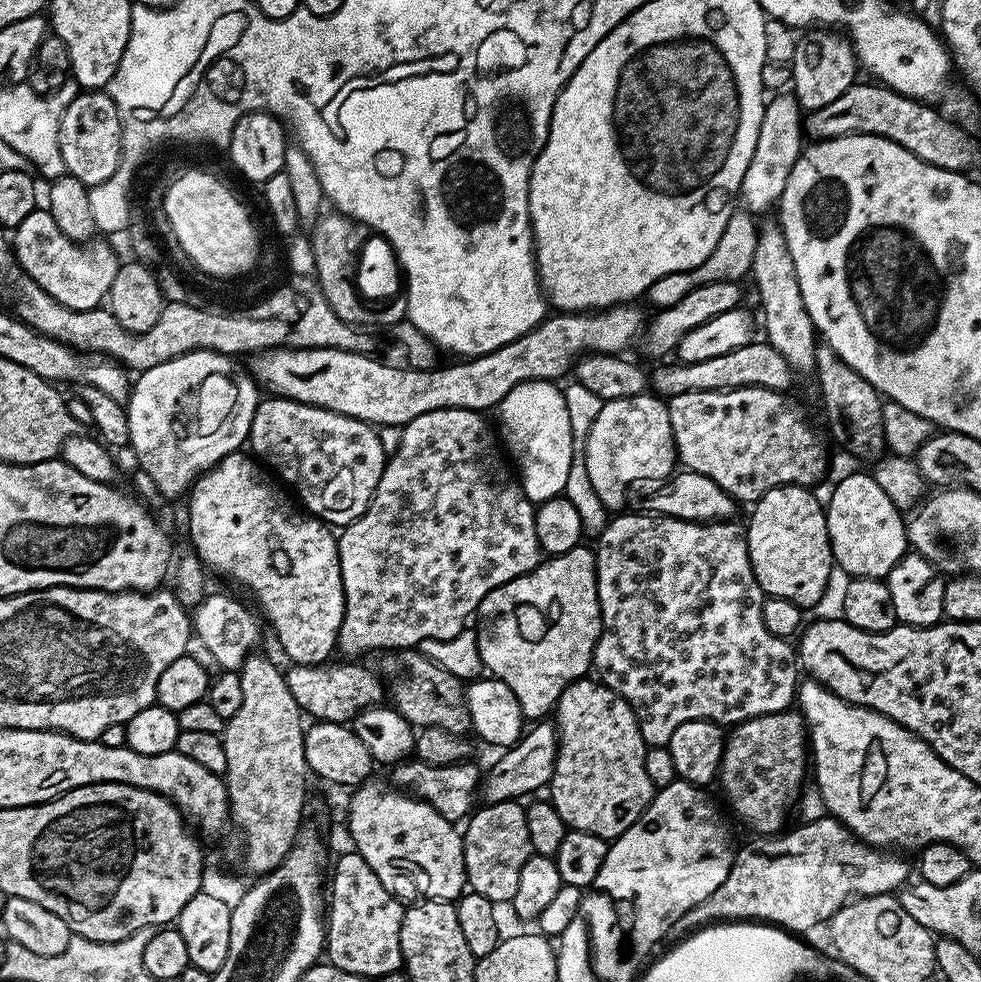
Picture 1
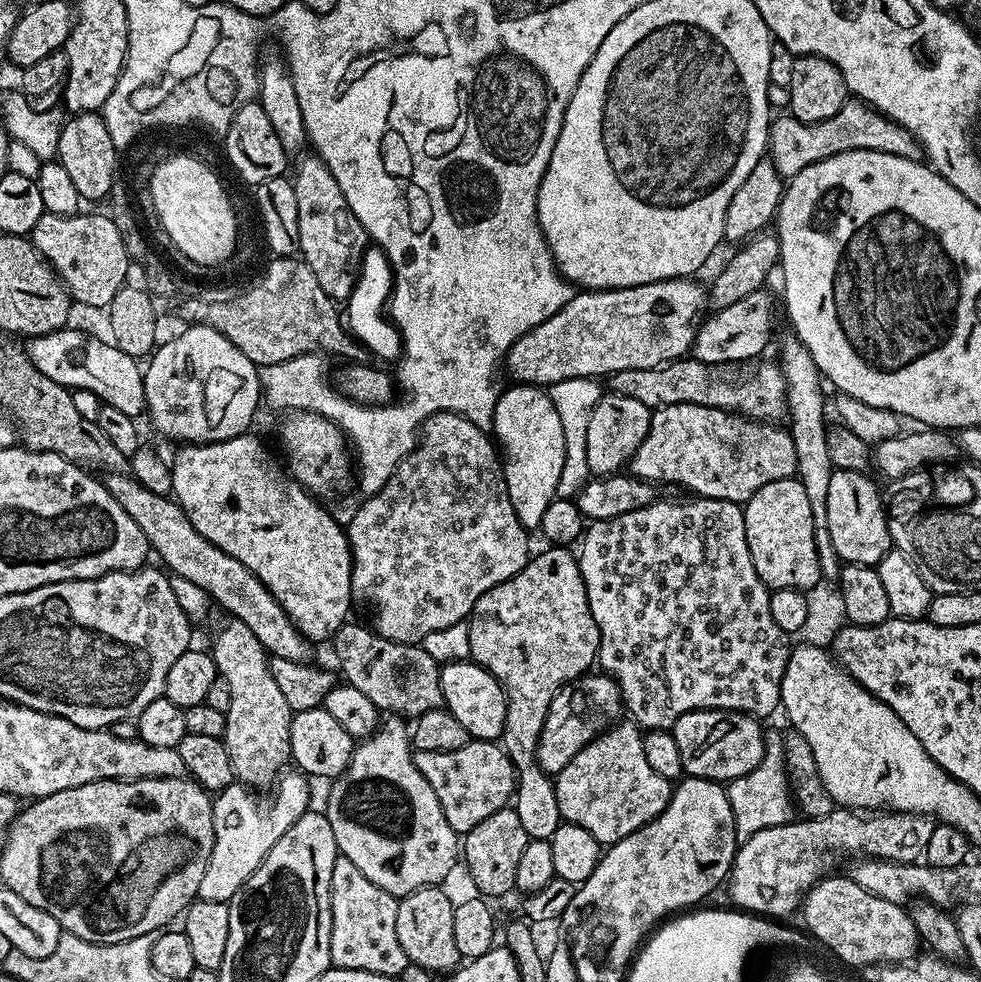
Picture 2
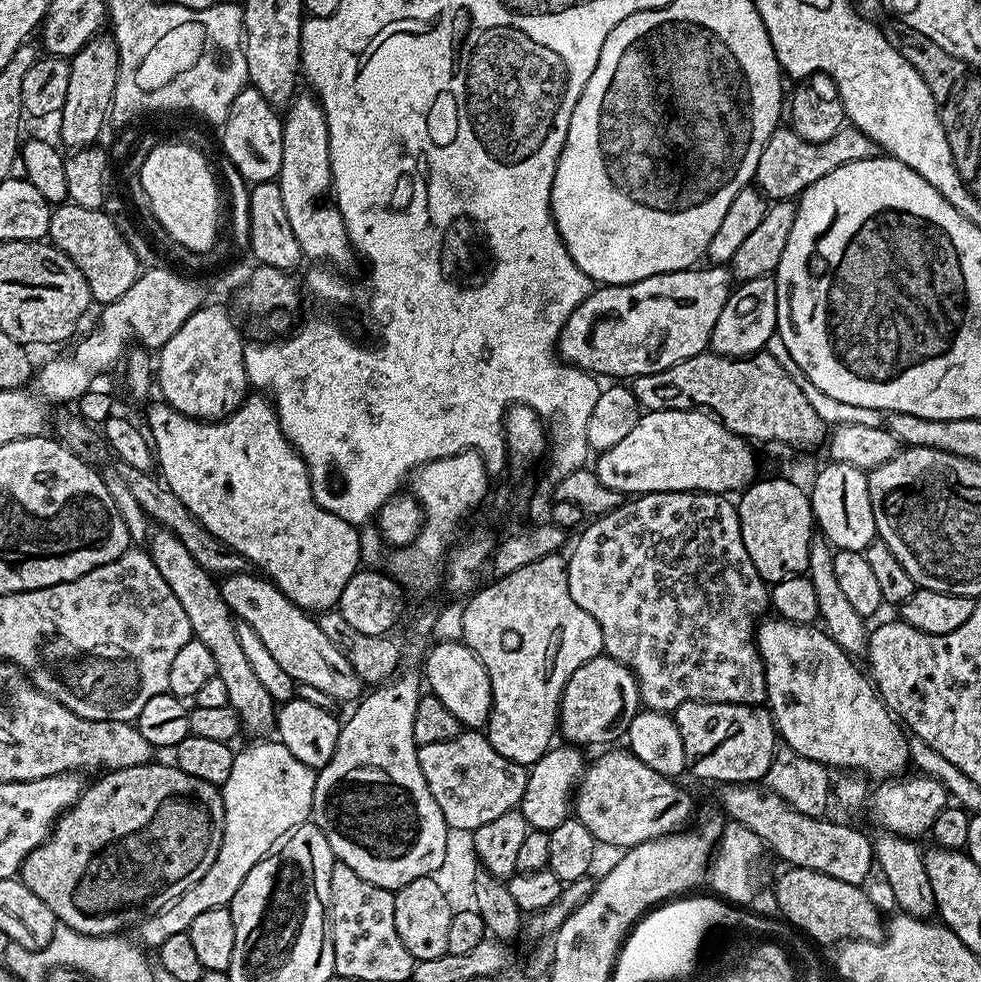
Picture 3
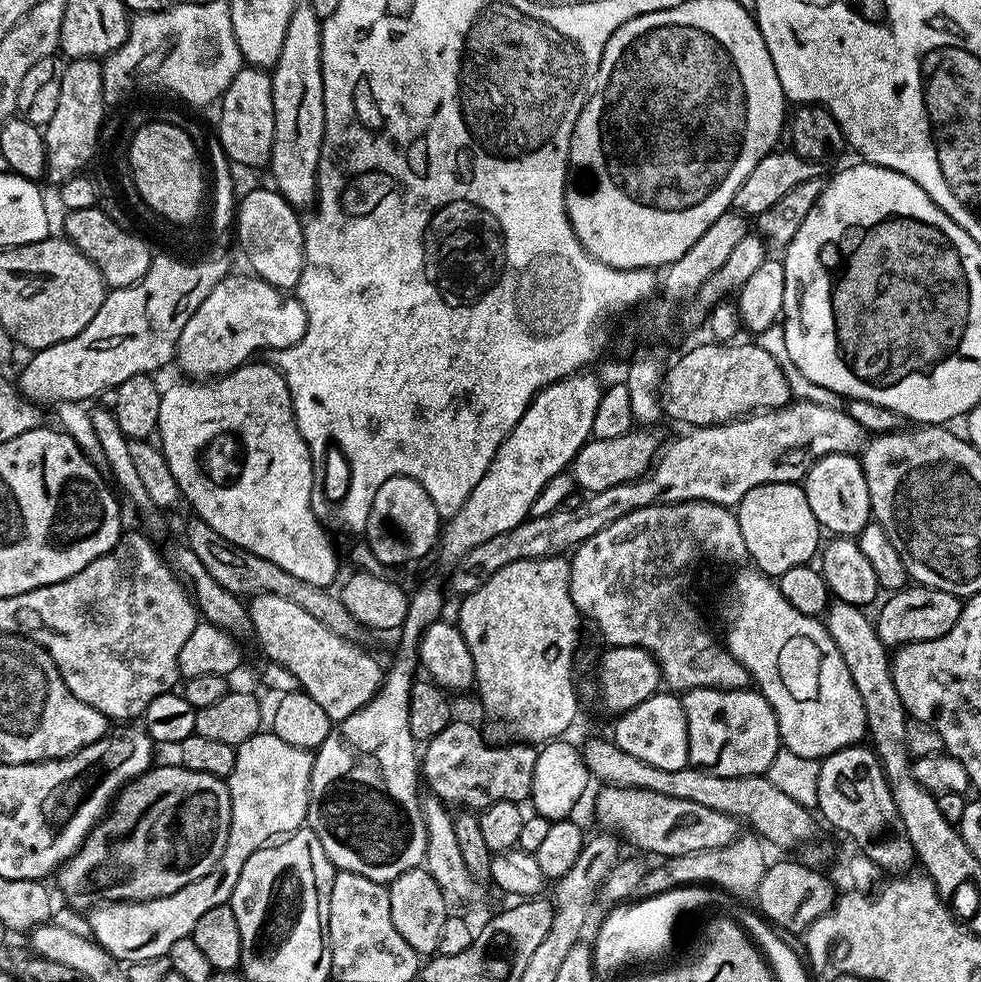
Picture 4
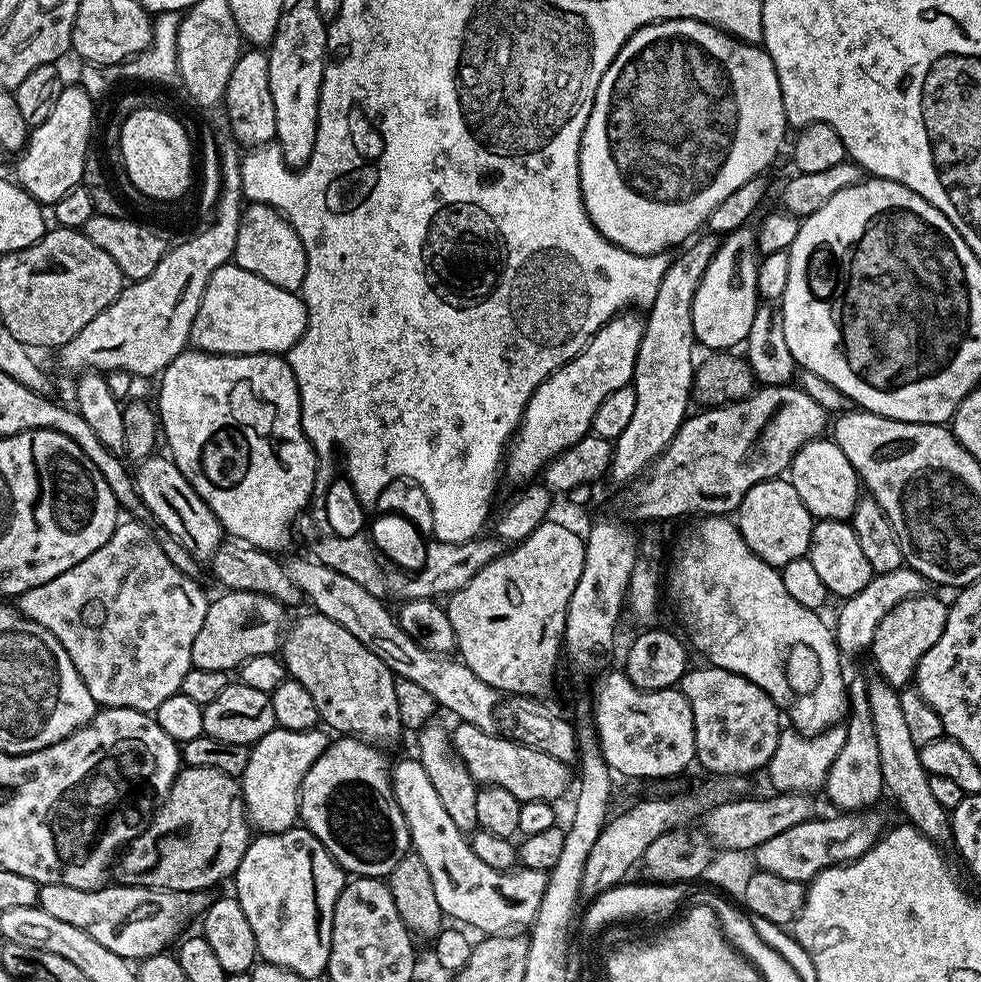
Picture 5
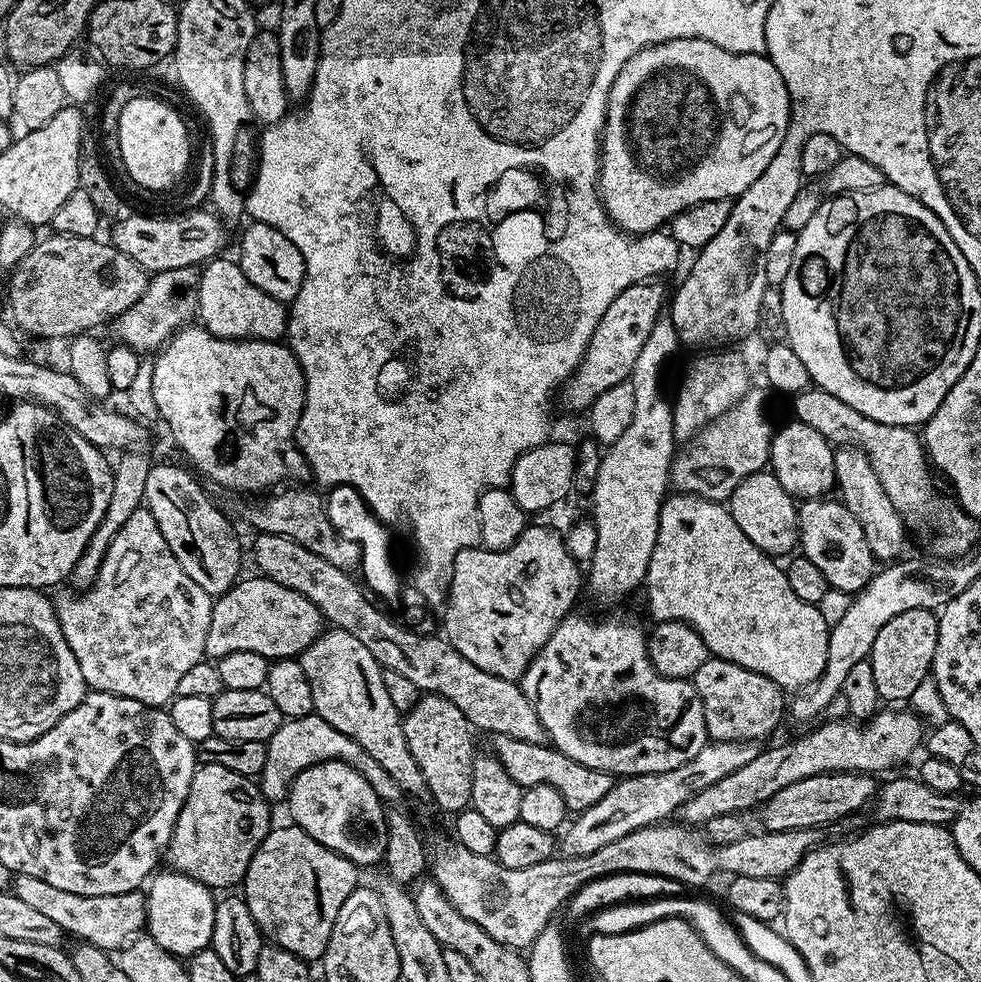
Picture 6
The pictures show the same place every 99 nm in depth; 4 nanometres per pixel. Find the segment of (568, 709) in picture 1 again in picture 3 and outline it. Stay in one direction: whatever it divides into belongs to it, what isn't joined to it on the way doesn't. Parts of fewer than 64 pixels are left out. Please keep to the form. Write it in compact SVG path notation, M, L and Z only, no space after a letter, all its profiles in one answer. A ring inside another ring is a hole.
M613 747L604 750L596 761L589 763L580 777L574 793L574 816L581 820L590 830L590 834L601 845L609 844L612 848L627 850L638 846L647 840L653 840L659 836L669 836L672 832L681 831L689 823L692 816L692 796L684 788L679 788L677 781L670 776L658 774L658 770L650 770L646 762L623 747Z

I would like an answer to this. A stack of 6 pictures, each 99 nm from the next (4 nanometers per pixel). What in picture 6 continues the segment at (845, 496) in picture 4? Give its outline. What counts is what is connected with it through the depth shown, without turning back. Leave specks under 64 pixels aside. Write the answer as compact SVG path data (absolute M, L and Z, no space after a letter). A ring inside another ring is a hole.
M793 419L784 429L772 437L772 459L770 471L782 482L784 489L797 501L814 500L829 495L836 488L834 448L814 426Z

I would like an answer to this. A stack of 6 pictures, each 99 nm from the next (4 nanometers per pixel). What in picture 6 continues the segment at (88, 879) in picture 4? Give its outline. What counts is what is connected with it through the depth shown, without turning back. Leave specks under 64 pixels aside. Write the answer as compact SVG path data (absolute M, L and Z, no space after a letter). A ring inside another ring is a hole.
M200 764L197 767L194 778L190 782L190 794L186 794L186 802L182 806L182 810L178 814L178 822L174 826L174 834L170 838L166 849L166 864L168 860L167 867L173 872L181 872L186 874L190 878L194 878L198 882L202 882L207 888L213 890L219 890L219 888L224 888L220 890L232 890L232 888L241 883L246 874L246 870L250 866L250 858L254 858L254 854L258 850L258 846L264 841L270 829L273 827L274 821L272 821L272 812L270 809L270 801L264 797L263 792L260 791L260 785L257 783L253 777L243 776L242 774L234 774L234 770L226 770L226 766L214 766L213 764Z

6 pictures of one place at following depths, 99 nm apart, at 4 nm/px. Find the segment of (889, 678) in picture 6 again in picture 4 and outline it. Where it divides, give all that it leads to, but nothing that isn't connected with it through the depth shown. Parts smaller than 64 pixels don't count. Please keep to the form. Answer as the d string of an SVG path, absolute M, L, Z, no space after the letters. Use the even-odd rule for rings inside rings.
M917 584L901 588L886 599L888 600L884 604L882 602L879 605L880 612L878 616L875 615L874 623L881 642L887 648L897 648L901 644L944 636L957 624L964 605L959 596Z

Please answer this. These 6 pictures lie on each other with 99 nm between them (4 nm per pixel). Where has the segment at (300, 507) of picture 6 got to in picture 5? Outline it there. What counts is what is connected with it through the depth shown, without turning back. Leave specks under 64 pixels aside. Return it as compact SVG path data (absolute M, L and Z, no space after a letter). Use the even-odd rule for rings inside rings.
M308 514L301 515L298 520L298 536L308 543L311 555L319 564L330 566L330 570L338 570L346 578L358 582L362 590L370 590L380 600L385 602L403 602L406 600L430 600L447 597L449 594L462 590L482 566L490 566L506 550L505 541L499 538L484 540L477 538L467 540L461 544L451 544L436 540L427 545L424 564L409 574L403 568L389 566L378 555L371 539L367 535L359 534L354 537L340 537L338 534L326 530L319 519L311 520Z

